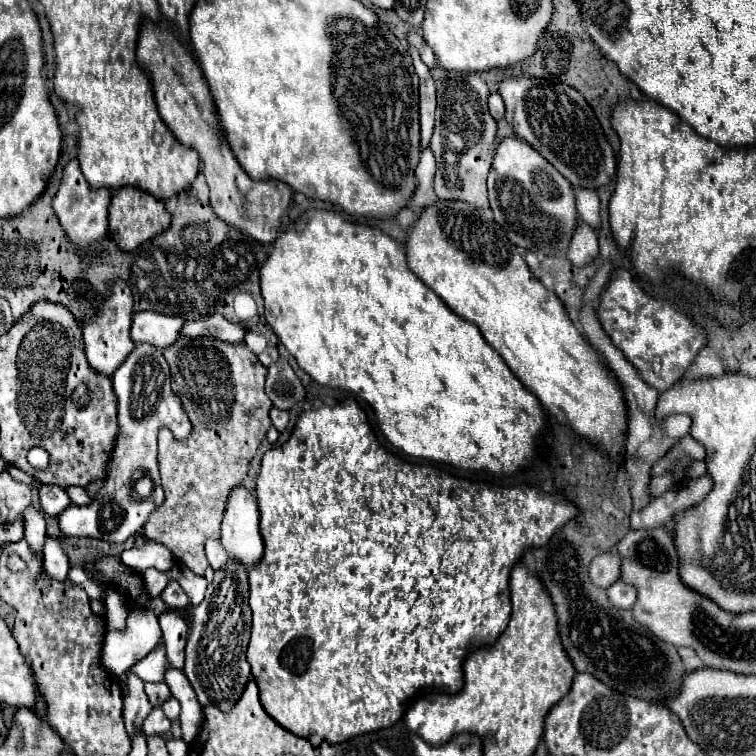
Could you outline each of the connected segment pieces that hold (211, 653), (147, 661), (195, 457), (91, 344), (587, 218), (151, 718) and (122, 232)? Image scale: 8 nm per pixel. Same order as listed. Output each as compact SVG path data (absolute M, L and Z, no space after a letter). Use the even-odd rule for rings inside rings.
M228 560L224 568L214 570L214 580L212 580L212 584L208 584L206 596L198 606L186 606L184 610L176 610L188 622L188 628L190 628L186 650L184 650L186 652L186 662L184 662L182 672L190 680L202 708L214 706L214 702L212 702L212 698L208 696L206 690L216 690L216 706L232 708L236 704L236 700L240 700L240 696L242 696L242 692L246 688L246 682L250 680L250 664L246 660L246 648L248 648L248 640L250 640L248 594L250 594L250 590L248 590L248 572L246 572L246 568L236 564L234 560ZM224 580L228 580L228 594L226 596L220 594L220 586L222 586Z
M160 644L160 648L156 648L156 652L150 652L144 660L140 660L138 664L134 664L128 672L124 672L120 676L122 684L128 690L128 674L136 674L142 682L162 682L164 680L164 672L168 668L168 660L166 660L166 650L164 644Z
M180 336L170 348L164 350L164 358L170 366L172 392L180 398L182 408L190 418L192 432L184 440L176 440L172 432L158 432L158 468L166 498L162 506L158 506L146 520L144 536L162 542L180 564L188 566L194 574L202 576L208 566L208 560L204 556L204 544L208 538L220 538L220 522L224 516L228 492L246 478L250 458L256 454L260 442L272 426L268 416L272 400L264 392L266 368L246 344L230 344L212 336Z
M116 280L110 284L110 296L104 300L102 310L82 326L84 332L84 344L86 344L86 356L88 362L94 370L112 376L112 372L122 364L124 356L128 356L128 352L132 352L134 342L130 338L130 324L132 324L132 306L134 306L134 298L132 292L128 288L128 284L124 280Z
M574 188L576 192L576 206L578 206L578 214L580 218L594 230L598 230L602 226L600 222L600 198L596 192L592 190L582 190L582 188Z
M152 708L152 712L144 718L142 730L144 730L146 736L148 734L168 734L170 720L166 718L166 714L160 708Z
M122 186L112 194L110 210L108 210L108 230L110 236L116 240L120 250L130 252L132 248L138 248L142 242L150 240L152 236L158 236L164 228L170 226L170 212L164 206L164 200L154 198L152 194L134 188L134 186Z

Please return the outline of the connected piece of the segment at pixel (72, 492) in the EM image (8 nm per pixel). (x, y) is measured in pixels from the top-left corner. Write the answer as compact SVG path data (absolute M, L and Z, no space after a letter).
M68 488L66 492L68 492L68 496L72 498L74 504L90 504L92 502L92 498L86 492L86 488Z

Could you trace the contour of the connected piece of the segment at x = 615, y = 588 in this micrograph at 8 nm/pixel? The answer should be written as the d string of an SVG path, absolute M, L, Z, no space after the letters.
M616 580L616 584L612 584L606 592L610 602L616 604L616 608L632 608L636 602L636 588L626 584L624 580Z

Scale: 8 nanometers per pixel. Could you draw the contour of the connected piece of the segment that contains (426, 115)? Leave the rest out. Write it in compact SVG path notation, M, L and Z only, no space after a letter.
M408 46L412 60L414 60L414 68L416 74L420 78L420 128L422 128L422 148L426 148L426 144L432 138L432 128L434 128L434 110L436 110L436 86L434 86L434 78L428 70L428 66L420 60L420 54Z

